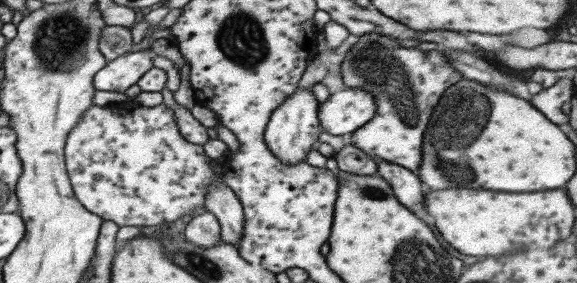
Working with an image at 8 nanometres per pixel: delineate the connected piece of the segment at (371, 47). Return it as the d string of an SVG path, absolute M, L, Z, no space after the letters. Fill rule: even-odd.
M357 35L356 43L347 50L338 65L341 82L347 88L367 90L373 96L375 111L370 121L350 136L350 144L369 156L415 171L421 163L423 133L441 94L453 83L464 79L443 61L439 51L417 51L401 47L399 40L387 35Z

